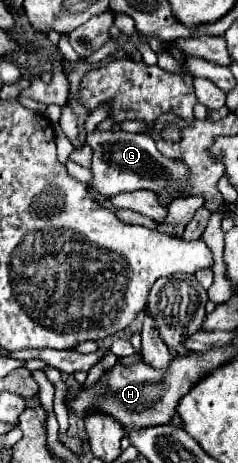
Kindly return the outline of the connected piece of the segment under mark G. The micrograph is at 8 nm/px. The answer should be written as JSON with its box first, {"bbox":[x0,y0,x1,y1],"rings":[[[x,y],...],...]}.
{"bbox":[87,130,189,196],"rings":[[[91,130],[87,134],[87,144],[93,150],[91,172],[93,178],[89,186],[101,196],[113,196],[127,190],[153,190],[163,188],[183,188],[189,180],[189,168],[183,162],[173,162],[159,154],[155,140],[147,134],[127,134],[123,130]]]}

